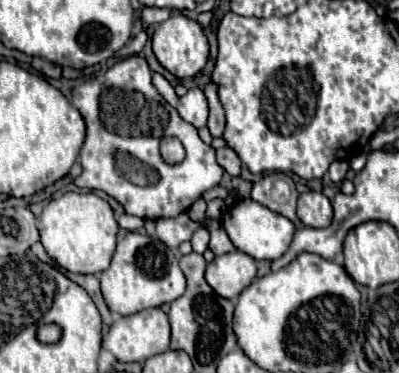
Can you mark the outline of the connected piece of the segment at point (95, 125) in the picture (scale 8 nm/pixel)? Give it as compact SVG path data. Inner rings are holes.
M126 60L116 62L106 74L96 76L88 82L82 82L80 86L76 86L72 90L72 104L78 108L78 112L82 114L84 122L86 122L86 140L84 140L82 150L80 150L80 164L82 164L84 172L74 180L74 184L82 190L102 190L102 192L106 192L108 196L116 198L124 206L126 214L132 214L132 216L138 216L138 218L150 218L150 220L174 218L174 216L186 212L206 190L218 186L224 170L216 164L214 148L204 144L200 140L196 128L190 126L188 122L184 122L172 106L168 106L168 112L170 112L168 136L176 136L186 148L186 158L176 166L168 166L166 162L162 162L159 139L152 136L122 137L118 134L110 134L108 130L102 128L100 118L98 118L98 98L100 98L100 92L104 88L126 88L124 86L124 82L126 82L124 62ZM118 152L125 152L142 162L150 164L152 168L156 168L158 174L160 174L158 184L136 186L136 184L128 182L126 178L118 176L116 168L114 168L114 158L116 158Z

